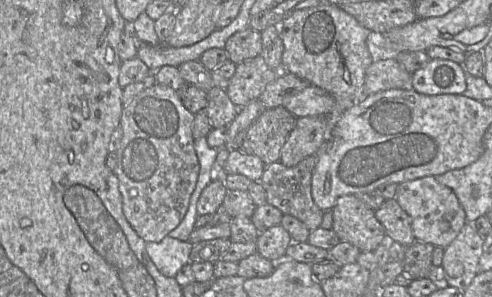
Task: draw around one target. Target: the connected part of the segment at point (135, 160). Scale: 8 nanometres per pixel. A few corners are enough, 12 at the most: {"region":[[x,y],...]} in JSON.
{"region":[[158,83],[123,108],[106,162],[146,242],[168,236],[200,172],[194,116]]}

